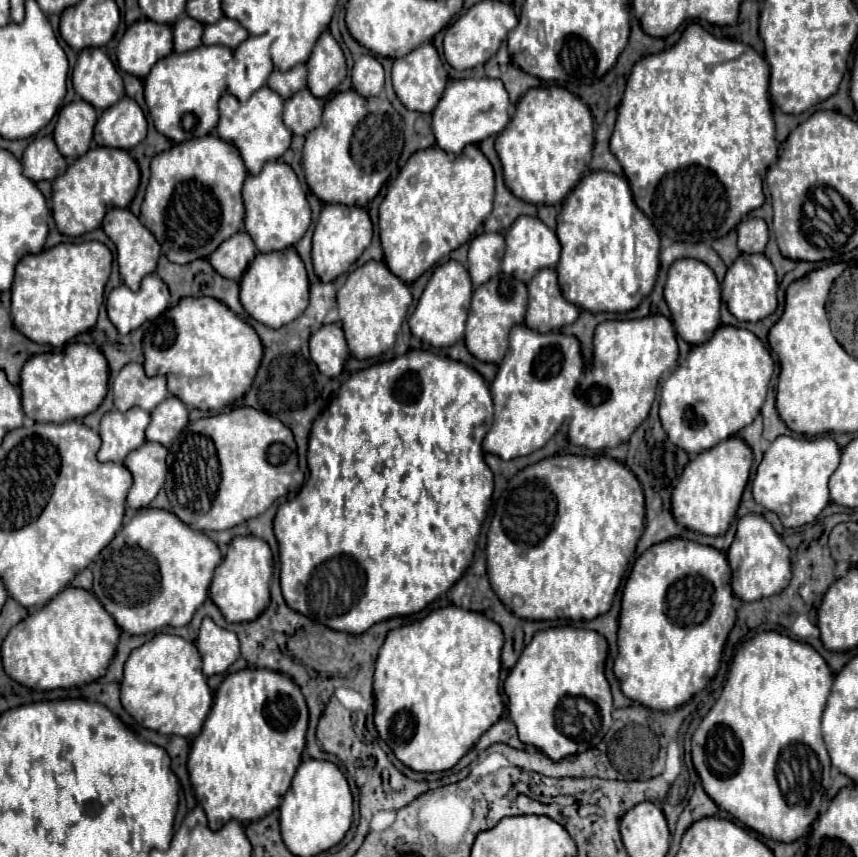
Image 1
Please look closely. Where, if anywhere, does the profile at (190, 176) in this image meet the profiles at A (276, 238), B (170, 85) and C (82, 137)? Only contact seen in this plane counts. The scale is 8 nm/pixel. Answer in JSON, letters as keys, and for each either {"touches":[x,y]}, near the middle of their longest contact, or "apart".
{"A":{"touches":[243,203]},"B":{"touches":[193,137]},"C":"apart"}

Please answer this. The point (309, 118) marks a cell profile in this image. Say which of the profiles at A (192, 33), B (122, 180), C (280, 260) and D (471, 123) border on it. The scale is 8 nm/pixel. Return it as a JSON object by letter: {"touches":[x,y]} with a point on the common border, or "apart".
{"A":"apart","B":"apart","C":"apart","D":"apart"}

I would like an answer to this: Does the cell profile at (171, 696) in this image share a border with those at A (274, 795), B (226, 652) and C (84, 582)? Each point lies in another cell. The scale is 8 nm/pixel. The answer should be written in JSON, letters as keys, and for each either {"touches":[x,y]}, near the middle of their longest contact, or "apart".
{"A":{"touches":[206,717]},"B":{"touches":[201,659]},"C":"apart"}

